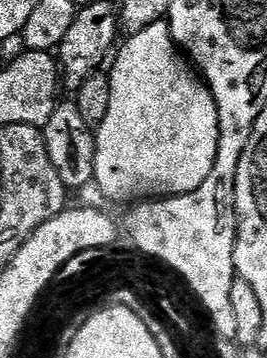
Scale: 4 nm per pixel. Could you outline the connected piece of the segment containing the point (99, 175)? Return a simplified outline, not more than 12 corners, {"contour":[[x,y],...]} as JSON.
{"contour":[[149,25],[110,64],[95,179],[115,205],[193,193],[211,88]]}

